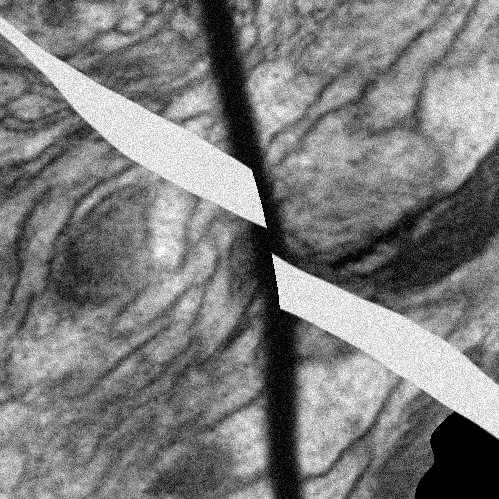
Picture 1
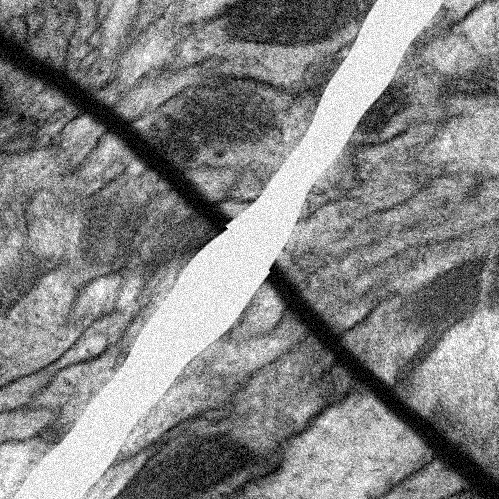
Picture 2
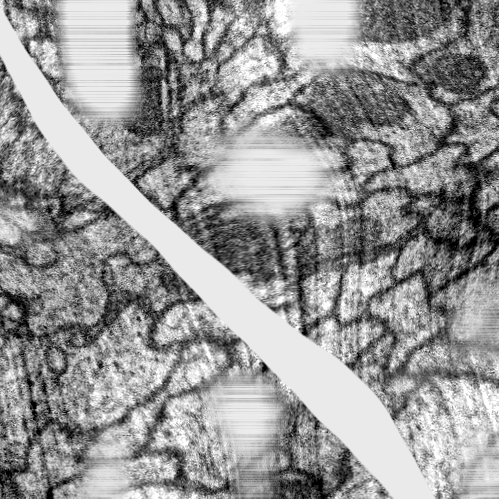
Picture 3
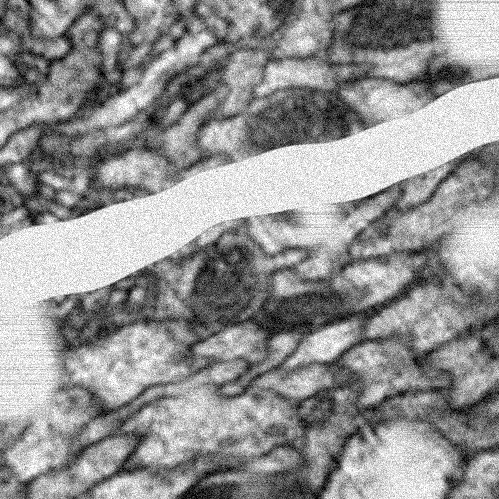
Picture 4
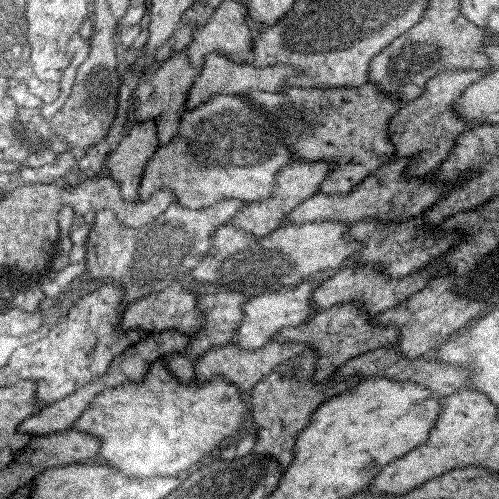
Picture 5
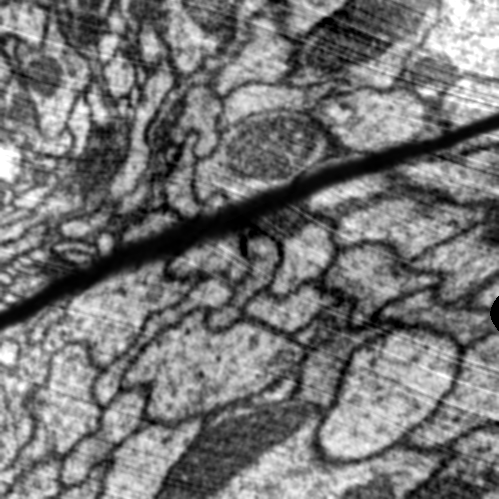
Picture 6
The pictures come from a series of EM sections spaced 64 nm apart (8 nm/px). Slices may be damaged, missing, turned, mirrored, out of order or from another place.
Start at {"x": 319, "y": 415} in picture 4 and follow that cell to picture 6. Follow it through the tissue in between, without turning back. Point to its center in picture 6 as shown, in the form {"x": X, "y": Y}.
{"x": 330, "y": 342}

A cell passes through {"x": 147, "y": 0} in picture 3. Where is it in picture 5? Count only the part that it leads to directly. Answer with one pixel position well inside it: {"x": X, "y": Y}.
{"x": 129, "y": 35}

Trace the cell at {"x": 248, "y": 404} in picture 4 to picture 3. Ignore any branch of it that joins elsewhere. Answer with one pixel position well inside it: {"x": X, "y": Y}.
{"x": 215, "y": 442}

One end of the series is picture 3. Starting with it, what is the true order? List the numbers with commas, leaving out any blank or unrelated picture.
3, 2, 5, 1, 6, 4

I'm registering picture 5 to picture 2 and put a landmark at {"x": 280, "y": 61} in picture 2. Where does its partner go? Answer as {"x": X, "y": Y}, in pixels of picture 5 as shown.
{"x": 320, "y": 68}

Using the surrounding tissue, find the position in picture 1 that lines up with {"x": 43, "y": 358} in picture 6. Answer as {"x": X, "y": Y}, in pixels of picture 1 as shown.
{"x": 307, "y": 39}

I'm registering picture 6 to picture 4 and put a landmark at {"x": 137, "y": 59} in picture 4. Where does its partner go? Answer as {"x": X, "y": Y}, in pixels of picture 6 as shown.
{"x": 123, "y": 129}

